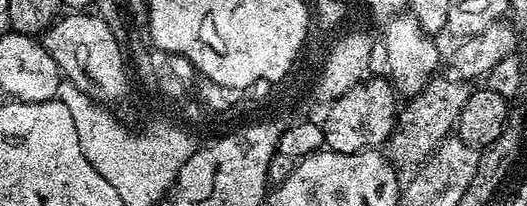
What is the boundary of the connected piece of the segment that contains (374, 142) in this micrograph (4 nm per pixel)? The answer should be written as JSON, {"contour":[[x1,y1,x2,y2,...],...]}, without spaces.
{"contour":[[365,77,340,98,331,103,328,119,323,119,324,145,327,149,343,154,383,147,398,126,398,91,387,77]]}

